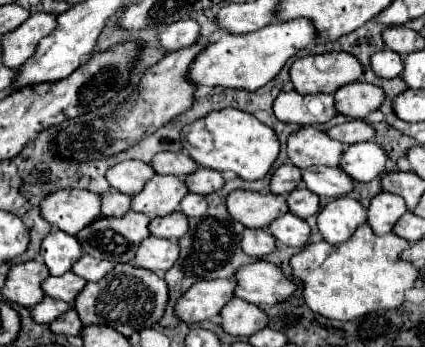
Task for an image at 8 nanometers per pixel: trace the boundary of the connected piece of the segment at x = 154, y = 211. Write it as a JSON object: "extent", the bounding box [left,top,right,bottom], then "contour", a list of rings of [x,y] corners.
{"extent":[133,174,187,218],"contour":[[[155,174],[145,188],[133,196],[133,210],[151,218],[167,216],[179,208],[187,192],[187,184],[181,178]]]}

